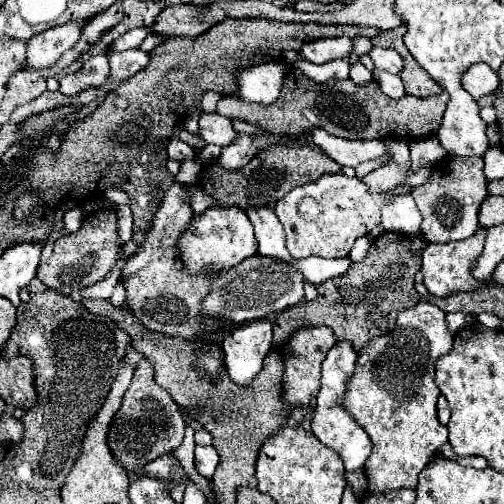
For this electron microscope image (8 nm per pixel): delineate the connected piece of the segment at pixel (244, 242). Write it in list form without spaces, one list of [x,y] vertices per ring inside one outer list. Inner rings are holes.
[[[209,208],[197,218],[193,218],[189,230],[179,240],[179,254],[191,274],[205,272],[211,268],[213,272],[231,268],[241,260],[253,256],[257,252],[257,240],[253,236],[253,226],[245,212],[233,208]]]

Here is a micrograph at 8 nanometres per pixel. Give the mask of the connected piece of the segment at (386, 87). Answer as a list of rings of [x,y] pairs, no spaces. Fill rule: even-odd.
[[[375,70],[373,76],[375,76],[375,80],[377,80],[379,86],[381,86],[381,90],[383,90],[387,96],[399,98],[399,96],[405,94],[405,90],[403,90],[403,82],[401,82],[399,76],[393,76],[393,74],[389,74],[389,72],[381,72],[381,70]]]

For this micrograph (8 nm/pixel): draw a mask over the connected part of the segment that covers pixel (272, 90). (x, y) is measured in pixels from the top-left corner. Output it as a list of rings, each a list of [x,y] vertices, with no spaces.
[[[267,62],[239,72],[239,98],[245,102],[273,104],[281,92],[285,68],[281,62]]]

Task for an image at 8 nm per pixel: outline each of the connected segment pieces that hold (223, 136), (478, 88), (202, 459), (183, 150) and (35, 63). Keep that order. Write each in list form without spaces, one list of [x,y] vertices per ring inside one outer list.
[[[201,114],[199,118],[199,134],[207,144],[217,144],[221,148],[233,144],[239,136],[239,132],[233,128],[231,118],[221,114]]]
[[[471,64],[461,74],[461,84],[475,100],[479,100],[481,96],[491,94],[491,92],[495,92],[499,88],[499,78],[497,78],[497,72],[493,72],[489,66]]]
[[[195,446],[195,468],[201,476],[211,478],[219,464],[219,454],[213,446]]]
[[[171,138],[169,144],[167,144],[167,156],[169,156],[171,160],[177,160],[177,162],[183,162],[183,160],[195,160],[195,150],[193,150],[193,146],[185,144],[183,140]]]
[[[67,22],[63,26],[55,26],[35,34],[27,42],[25,66],[33,70],[53,66],[61,58],[61,54],[79,40],[79,34],[81,34],[79,22]]]

